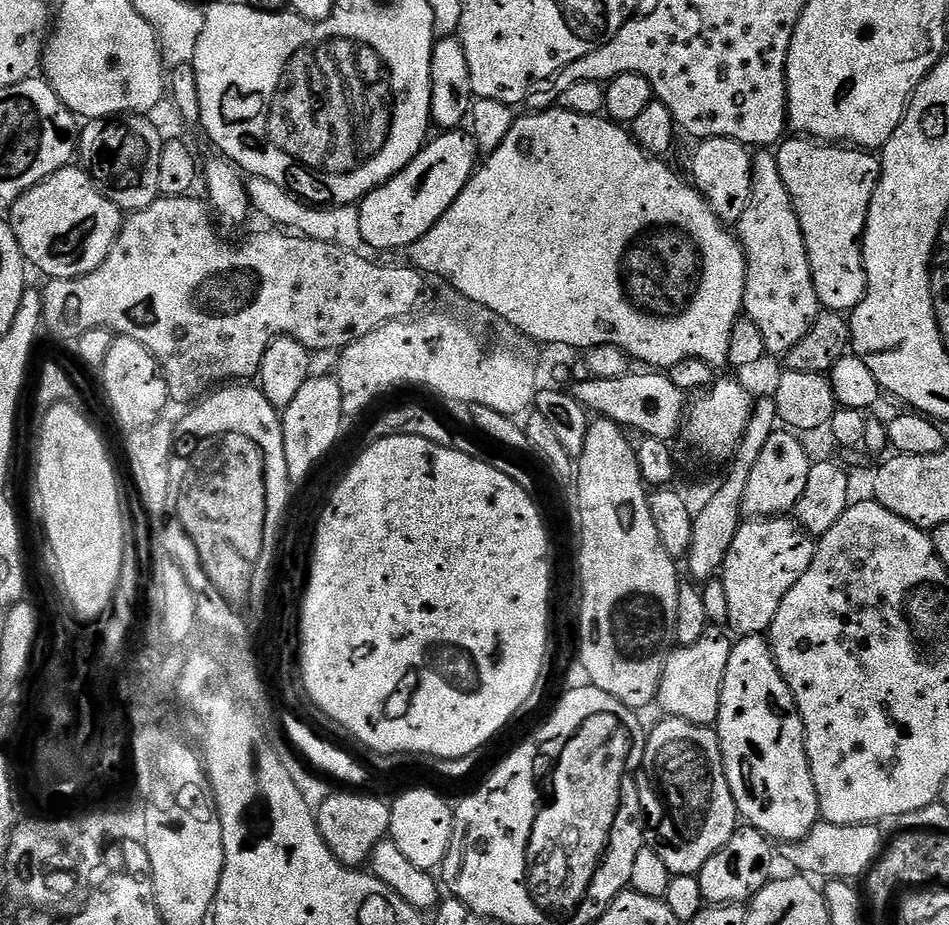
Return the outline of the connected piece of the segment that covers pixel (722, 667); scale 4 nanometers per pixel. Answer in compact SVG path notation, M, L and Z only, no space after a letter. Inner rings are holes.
M710 630L698 642L694 642L694 646L677 647L668 655L666 670L662 674L660 695L658 697L658 704L665 708L665 713L668 716L676 716L679 720L705 726L715 725L720 713L720 703L722 702L722 682L726 678L726 662L732 653L730 640L727 640L720 632L723 631Z

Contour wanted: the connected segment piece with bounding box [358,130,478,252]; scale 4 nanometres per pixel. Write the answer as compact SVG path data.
M444 130L436 135L425 143L424 149L410 162L410 166L360 201L362 238L369 249L377 248L380 252L392 252L395 248L411 249L412 244L431 230L446 210L450 210L476 171L476 141L467 131Z

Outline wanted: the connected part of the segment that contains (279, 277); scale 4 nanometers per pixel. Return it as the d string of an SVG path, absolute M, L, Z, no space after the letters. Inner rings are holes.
M191 195L165 196L155 200L143 212L131 213L125 219L123 228L120 229L116 245L110 250L106 262L102 262L102 266L98 266L98 270L73 280L49 279L47 281L48 285L43 285L42 288L44 298L43 327L46 329L46 332L49 332L52 336L57 336L60 340L68 340L68 342L75 341L77 336L86 334L86 330L94 330L95 328L107 328L121 336L134 338L138 342L142 342L142 346L146 346L146 350L150 350L150 354L154 354L154 358L158 362L160 372L163 374L164 381L168 387L169 397L173 401L188 400L187 402L196 402L213 386L220 386L228 381L251 381L259 373L262 366L262 354L266 354L270 342L274 342L280 336L294 338L298 342L302 342L302 346L306 346L316 354L332 351L335 353L337 350L350 346L358 338L366 338L366 334L378 330L392 320L403 320L419 313L421 311L419 308L423 306L424 299L428 296L429 281L425 279L417 268L411 266L405 266L405 268L383 268L382 265L375 264L372 260L367 260L364 254L360 252L351 252L342 246L318 242L308 236L289 234L284 230L268 230L272 232L260 232L257 236L252 236L249 240L242 241L240 245L223 244L219 236L221 233L214 223L214 217L209 205L203 199L200 199L201 201L192 199Z

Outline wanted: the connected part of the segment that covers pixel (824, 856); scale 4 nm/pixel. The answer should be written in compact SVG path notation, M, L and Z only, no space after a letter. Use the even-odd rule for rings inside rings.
M924 808L920 812L902 814L891 820L880 820L877 824L826 824L818 822L806 834L803 840L784 842L779 845L778 852L784 855L788 864L793 864L797 873L808 878L821 876L821 881L847 880L859 881L867 876L869 868L876 863L880 853L884 851L889 840L897 833L911 832L913 830L928 830L933 827L932 808Z

